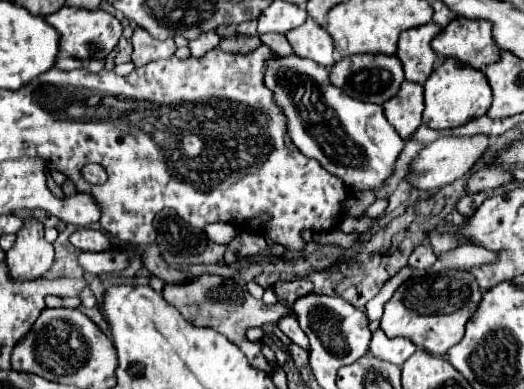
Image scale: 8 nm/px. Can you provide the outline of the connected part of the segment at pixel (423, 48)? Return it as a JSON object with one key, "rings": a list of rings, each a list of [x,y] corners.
{"rings":[[[434,22],[414,28],[414,30],[404,30],[398,40],[398,50],[396,56],[402,62],[404,68],[404,78],[416,84],[424,84],[430,72],[434,70],[434,64],[438,62],[438,56],[430,48],[430,40],[440,32],[440,26]]]}

